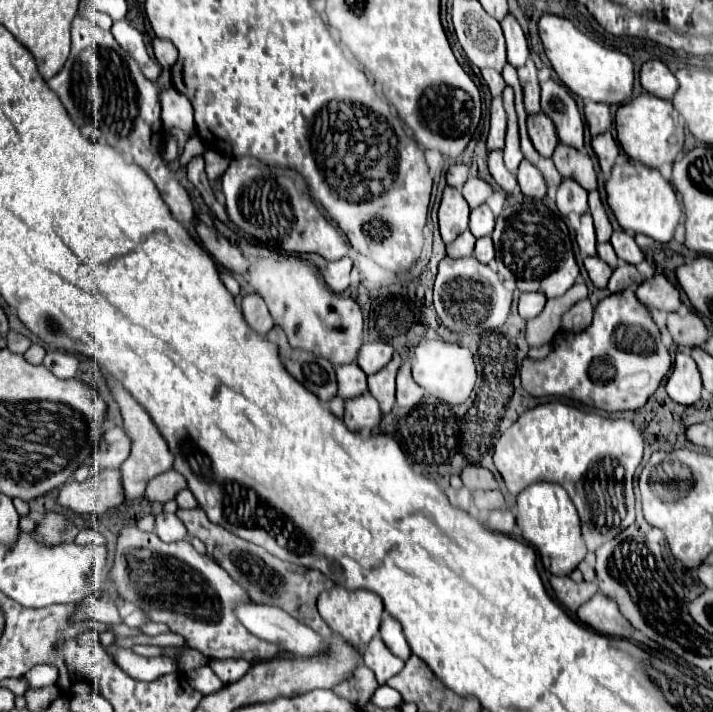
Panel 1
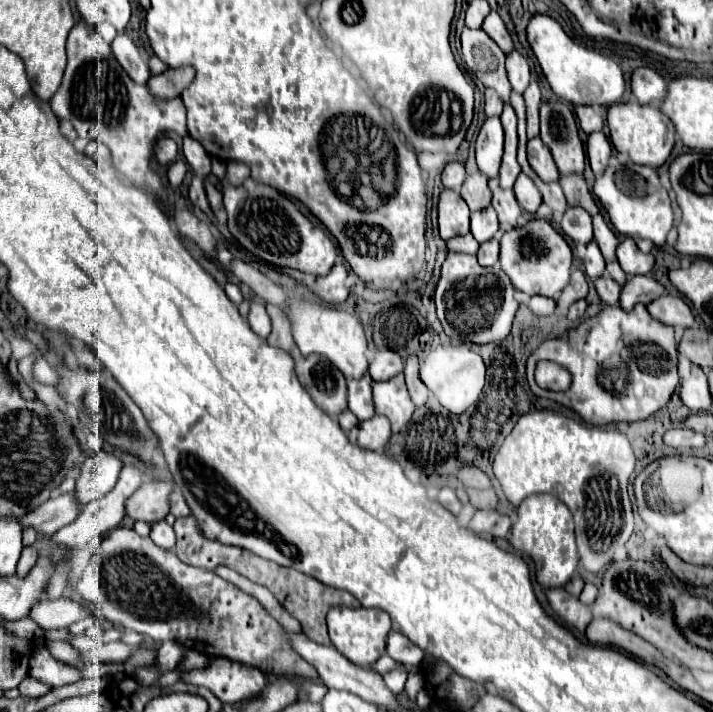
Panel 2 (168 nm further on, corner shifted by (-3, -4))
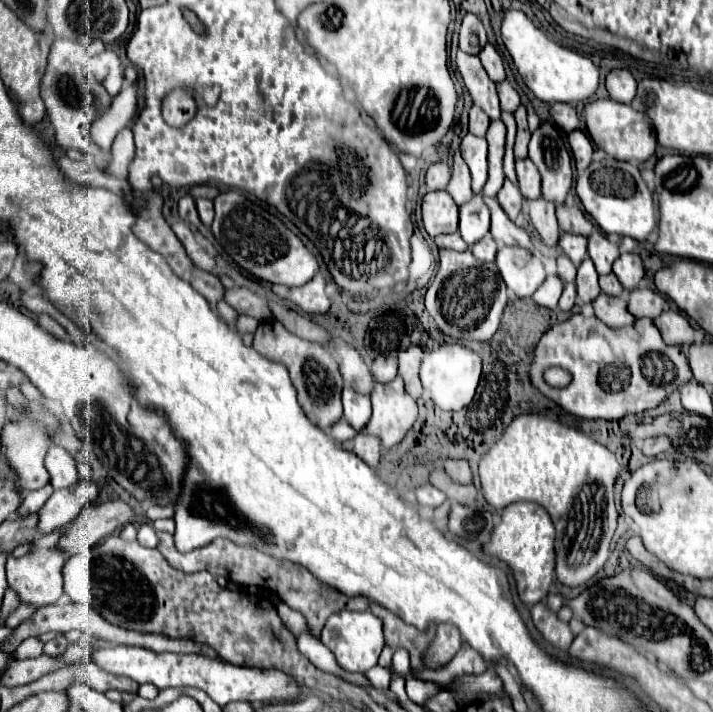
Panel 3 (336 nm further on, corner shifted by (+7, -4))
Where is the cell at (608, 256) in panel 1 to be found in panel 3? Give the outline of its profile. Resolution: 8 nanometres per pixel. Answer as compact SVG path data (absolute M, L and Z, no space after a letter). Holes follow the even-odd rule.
M613 273L601 275L601 277L599 277L599 285L601 285L603 293L607 293L607 295L611 295L611 297L621 297L621 293L623 293L623 287L621 287L619 279L617 279Z

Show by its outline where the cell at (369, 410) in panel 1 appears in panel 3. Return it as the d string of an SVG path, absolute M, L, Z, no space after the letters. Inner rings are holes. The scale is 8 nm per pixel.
M357 433L355 439L345 441L341 447L345 447L345 451L353 451L355 455L359 455L359 459L369 463L369 467L377 469L377 465L379 465L379 451L381 451L381 443L379 443L377 437Z

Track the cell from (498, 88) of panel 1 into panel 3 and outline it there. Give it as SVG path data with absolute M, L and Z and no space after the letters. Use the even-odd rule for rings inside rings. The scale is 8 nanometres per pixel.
M473 105L469 111L469 133L477 137L485 137L487 127L489 127L489 117L479 107Z

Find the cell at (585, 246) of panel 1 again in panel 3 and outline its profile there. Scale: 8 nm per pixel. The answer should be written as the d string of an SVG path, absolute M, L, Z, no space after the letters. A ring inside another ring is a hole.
M589 257L577 269L577 281L575 283L577 283L577 297L583 303L591 303L601 293L599 283L597 283L597 271L595 271L593 261Z

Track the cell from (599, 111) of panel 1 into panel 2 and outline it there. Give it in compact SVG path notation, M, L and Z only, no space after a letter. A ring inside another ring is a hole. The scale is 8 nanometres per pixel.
M575 107L575 113L577 113L577 119L579 119L581 129L587 135L589 133L595 133L595 131L603 131L605 119L603 119L603 115L595 107Z

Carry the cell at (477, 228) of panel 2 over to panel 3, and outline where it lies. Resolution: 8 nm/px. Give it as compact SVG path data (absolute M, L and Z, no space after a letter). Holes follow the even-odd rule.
M481 195L459 207L459 233L467 245L477 243L489 231L489 207Z

